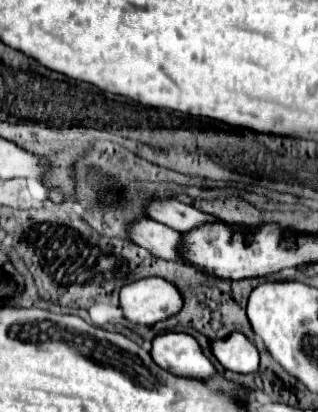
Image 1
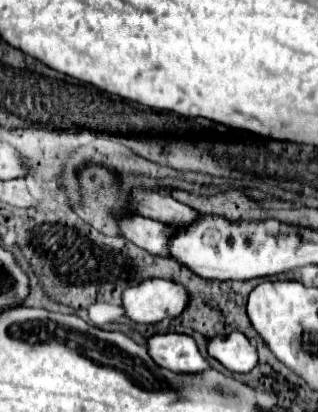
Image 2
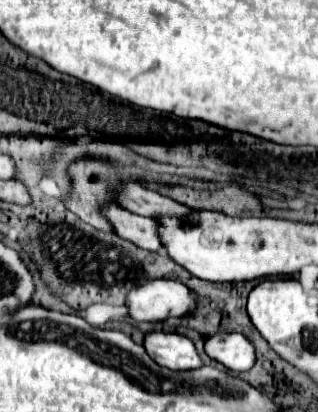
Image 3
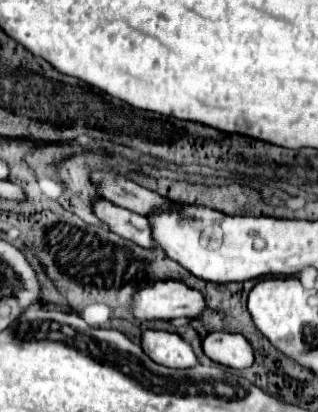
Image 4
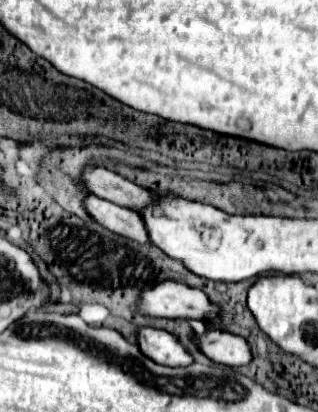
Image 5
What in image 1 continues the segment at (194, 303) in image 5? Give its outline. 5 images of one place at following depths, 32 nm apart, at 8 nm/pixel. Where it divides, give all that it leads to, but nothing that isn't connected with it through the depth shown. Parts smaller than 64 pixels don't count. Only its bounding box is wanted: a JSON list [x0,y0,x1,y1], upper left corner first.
[120,278,182,326]

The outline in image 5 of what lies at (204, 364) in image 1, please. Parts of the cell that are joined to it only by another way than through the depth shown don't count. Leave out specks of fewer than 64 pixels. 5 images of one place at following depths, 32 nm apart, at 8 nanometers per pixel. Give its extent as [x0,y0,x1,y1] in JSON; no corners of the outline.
[138,328,194,368]

